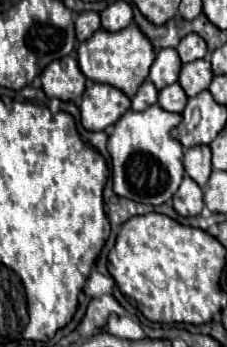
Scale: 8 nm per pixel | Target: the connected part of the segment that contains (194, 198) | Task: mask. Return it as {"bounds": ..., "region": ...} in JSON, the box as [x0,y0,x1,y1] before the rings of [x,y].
{"bounds":[174,176,204,218],"region":[[[184,176],[178,192],[174,194],[174,210],[184,216],[184,218],[190,218],[190,216],[200,216],[204,208],[204,202],[202,202],[202,188],[190,180],[190,176]]]}

